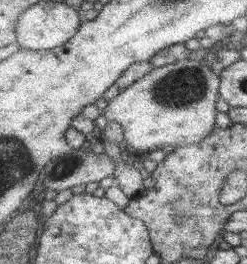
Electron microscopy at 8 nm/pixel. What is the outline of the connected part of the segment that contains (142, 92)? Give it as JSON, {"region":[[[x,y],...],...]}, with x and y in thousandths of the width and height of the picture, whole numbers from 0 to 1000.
{"region":[[[745,223],[628,261],[559,303],[510,348],[437,386],[425,443],[437,466],[470,466],[506,500],[518,561],[555,576],[607,580],[664,553],[741,557],[826,534],[883,481],[883,386],[899,326],[895,273],[846,227]]]}

